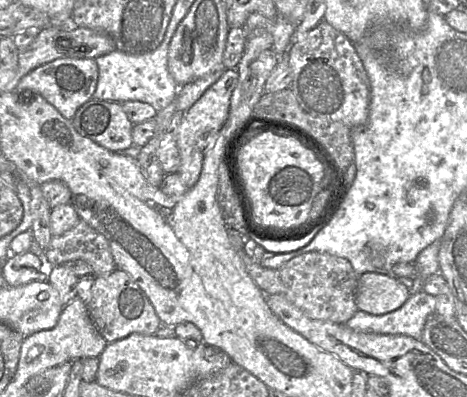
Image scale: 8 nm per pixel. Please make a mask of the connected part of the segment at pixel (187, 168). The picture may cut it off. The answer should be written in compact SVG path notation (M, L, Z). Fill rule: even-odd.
M226 69L220 78L213 83L202 96L184 112L177 130L176 143L180 156L177 172L187 189L192 188L199 179L204 156L212 146L225 123L230 105L230 98L238 81L236 69Z

